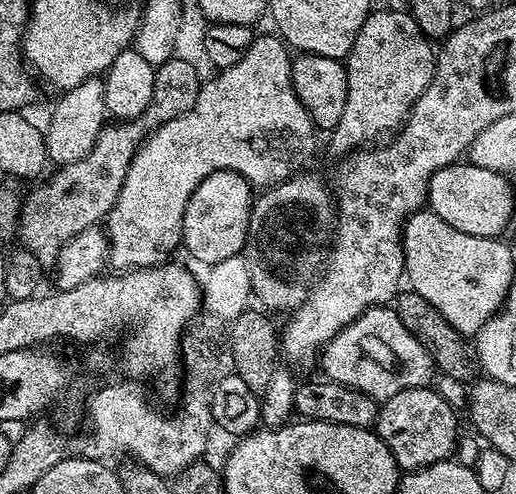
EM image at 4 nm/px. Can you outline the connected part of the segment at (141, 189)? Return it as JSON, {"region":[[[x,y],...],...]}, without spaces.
{"region":[[[257,36],[255,40],[253,40],[252,46],[242,55],[242,59],[238,59],[238,63],[234,63],[234,67],[226,67],[225,69],[219,70],[219,72],[215,74],[217,77],[212,77],[209,81],[207,78],[207,80],[201,84],[198,99],[194,103],[194,107],[190,107],[190,111],[186,111],[182,115],[170,119],[170,123],[158,126],[158,128],[151,130],[151,132],[145,136],[140,150],[136,152],[134,159],[130,163],[130,171],[126,171],[126,183],[122,183],[122,191],[118,195],[114,207],[108,212],[106,218],[108,260],[111,268],[114,267],[113,270],[127,271],[130,269],[150,269],[154,265],[163,265],[171,258],[168,256],[170,256],[176,248],[178,250],[181,248],[184,235],[182,223],[186,215],[186,203],[190,203],[190,195],[194,195],[194,191],[198,187],[198,183],[202,183],[202,179],[206,179],[218,171],[230,171],[231,173],[237,173],[245,177],[248,184],[253,187],[271,187],[273,185],[281,185],[283,181],[287,181],[289,177],[293,176],[293,174],[303,166],[300,164],[316,149],[318,128],[315,122],[312,121],[312,116],[308,113],[307,107],[300,102],[295,87],[292,85],[293,60],[294,57],[290,52],[289,46],[285,44],[279,36]]]}

